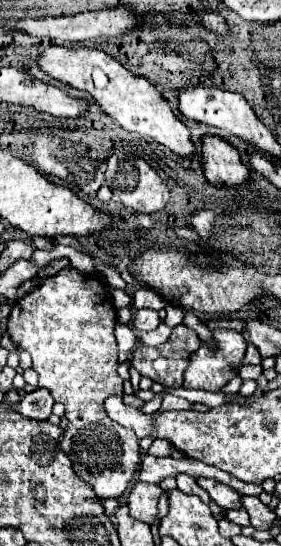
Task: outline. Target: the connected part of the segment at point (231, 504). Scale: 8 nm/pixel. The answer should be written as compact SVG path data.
M197 478L197 484L211 496L211 500L215 504L219 504L221 508L229 510L229 508L241 508L241 496L239 492L235 492L233 488L217 482L217 480L209 480L209 478Z

